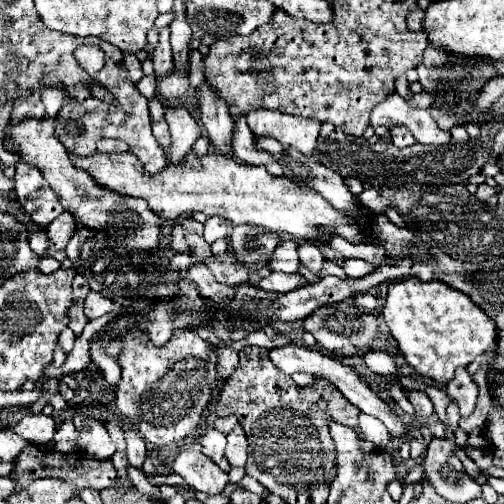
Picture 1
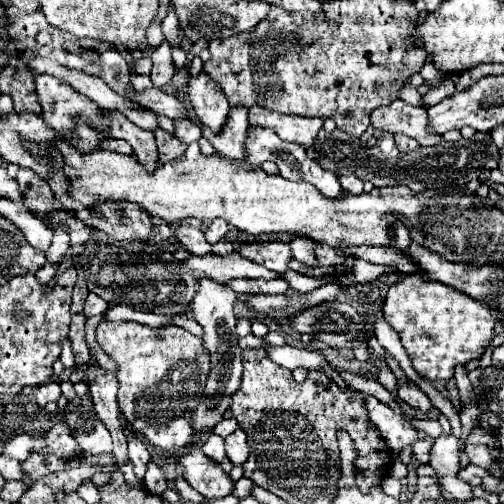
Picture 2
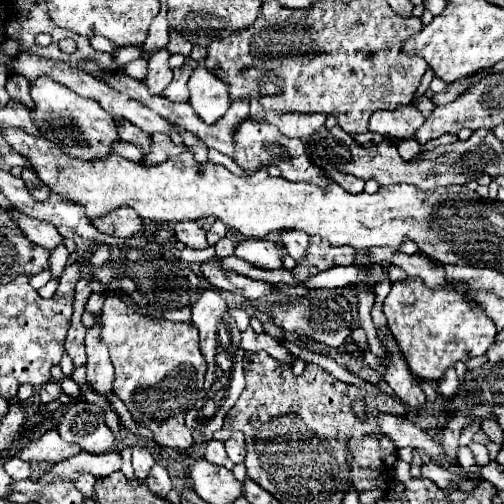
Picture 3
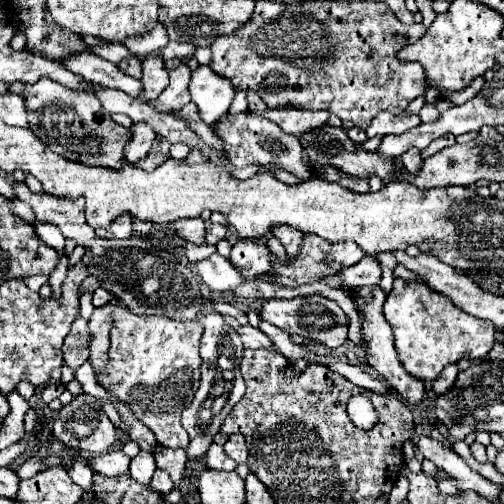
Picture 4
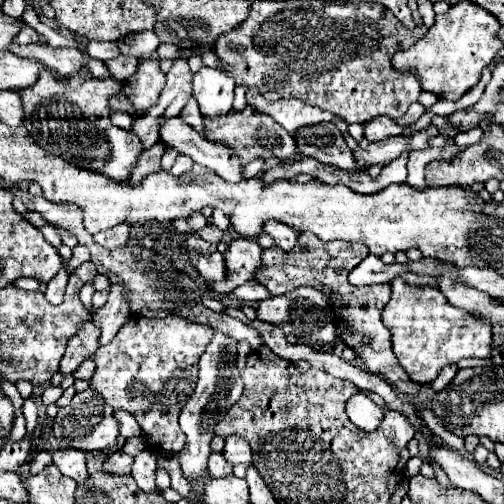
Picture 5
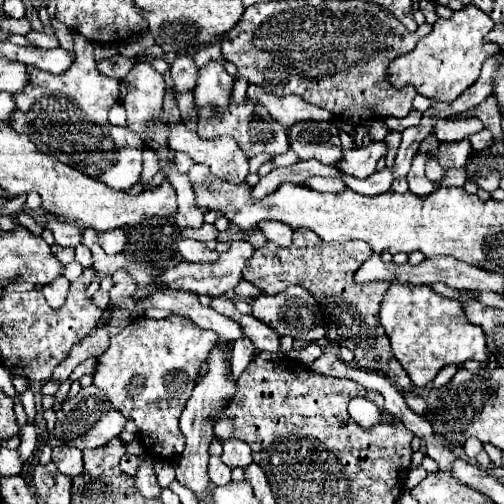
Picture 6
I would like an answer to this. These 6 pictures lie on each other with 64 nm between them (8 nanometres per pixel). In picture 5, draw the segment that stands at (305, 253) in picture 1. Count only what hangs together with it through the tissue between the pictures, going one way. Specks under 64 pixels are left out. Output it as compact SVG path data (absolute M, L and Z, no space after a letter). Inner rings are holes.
M268 222L264 224L264 232L268 236L272 236L272 240L276 242L276 246L280 246L282 250L292 250L296 244L296 232L292 228L288 228L286 224L280 222Z

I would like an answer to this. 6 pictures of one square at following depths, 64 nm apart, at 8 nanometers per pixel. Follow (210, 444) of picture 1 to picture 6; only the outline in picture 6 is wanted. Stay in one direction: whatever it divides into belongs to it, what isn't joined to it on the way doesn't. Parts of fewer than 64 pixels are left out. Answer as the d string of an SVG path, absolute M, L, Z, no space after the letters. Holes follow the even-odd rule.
M218 456L210 458L210 466L208 466L208 476L216 486L224 486L230 482L230 470L226 464L222 464L222 460Z

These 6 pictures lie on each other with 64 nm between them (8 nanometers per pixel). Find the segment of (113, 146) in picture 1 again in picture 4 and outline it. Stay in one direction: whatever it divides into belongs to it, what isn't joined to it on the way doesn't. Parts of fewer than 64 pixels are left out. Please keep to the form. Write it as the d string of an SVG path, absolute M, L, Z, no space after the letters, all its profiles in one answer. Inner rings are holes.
M134 124L132 134L134 134L134 138L126 146L124 154L126 154L126 160L134 164L136 160L140 160L140 158L144 158L148 154L148 150L150 150L154 138L156 138L156 132L148 124ZM128 148L130 148L130 152L128 152Z

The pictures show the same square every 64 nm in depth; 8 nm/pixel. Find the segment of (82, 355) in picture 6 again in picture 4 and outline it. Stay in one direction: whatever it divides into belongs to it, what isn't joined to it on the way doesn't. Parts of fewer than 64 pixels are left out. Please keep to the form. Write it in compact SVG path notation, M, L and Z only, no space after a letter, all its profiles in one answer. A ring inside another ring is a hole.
M78 318L72 324L72 330L70 330L70 334L68 334L68 338L64 340L64 346L62 346L64 366L78 368L80 364L84 364L90 356L90 350L88 350L90 340L92 340L92 334L90 334L90 328L88 328L88 322Z

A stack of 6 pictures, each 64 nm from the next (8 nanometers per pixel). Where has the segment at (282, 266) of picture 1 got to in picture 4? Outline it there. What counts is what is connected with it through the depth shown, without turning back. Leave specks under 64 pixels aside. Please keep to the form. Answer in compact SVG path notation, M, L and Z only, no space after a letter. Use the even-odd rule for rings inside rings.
M238 240L232 246L230 262L244 280L252 280L254 276L270 270L270 250L258 240Z

